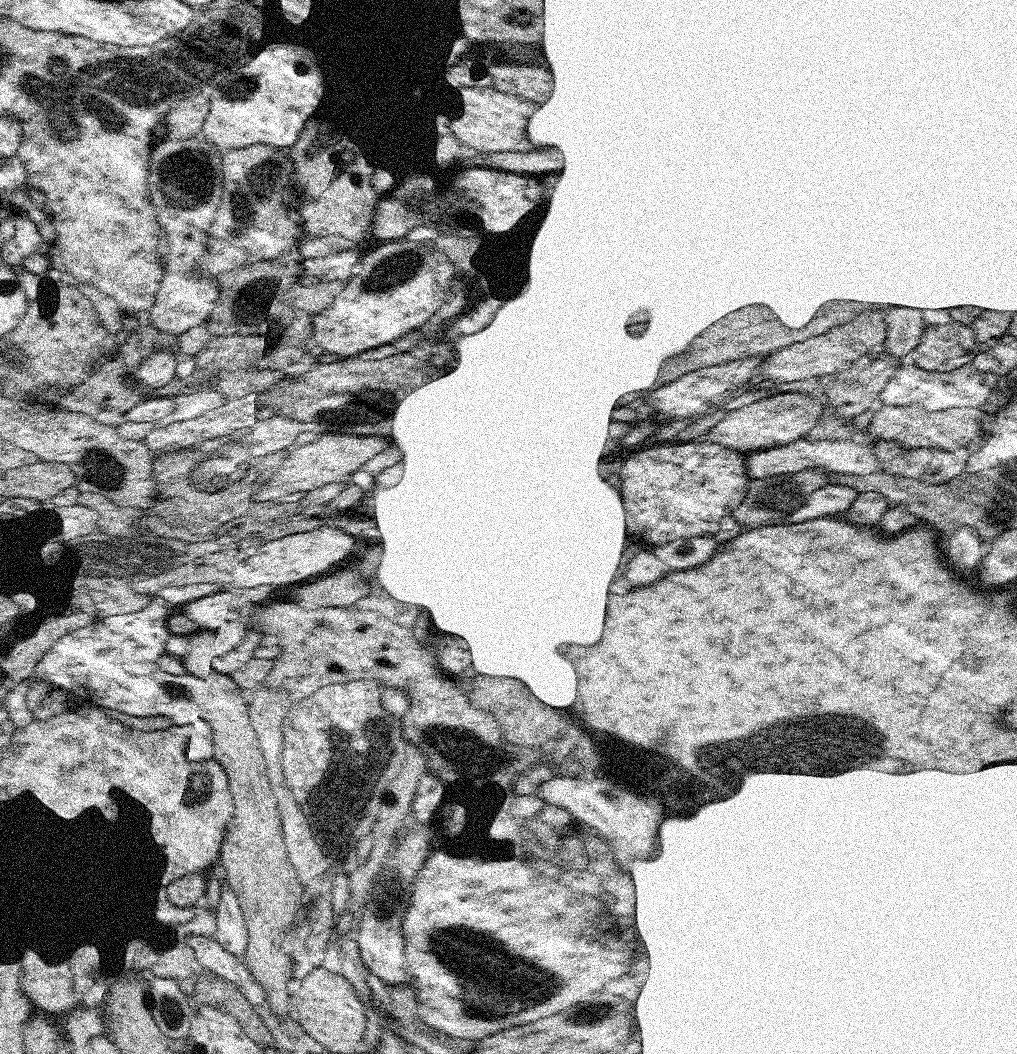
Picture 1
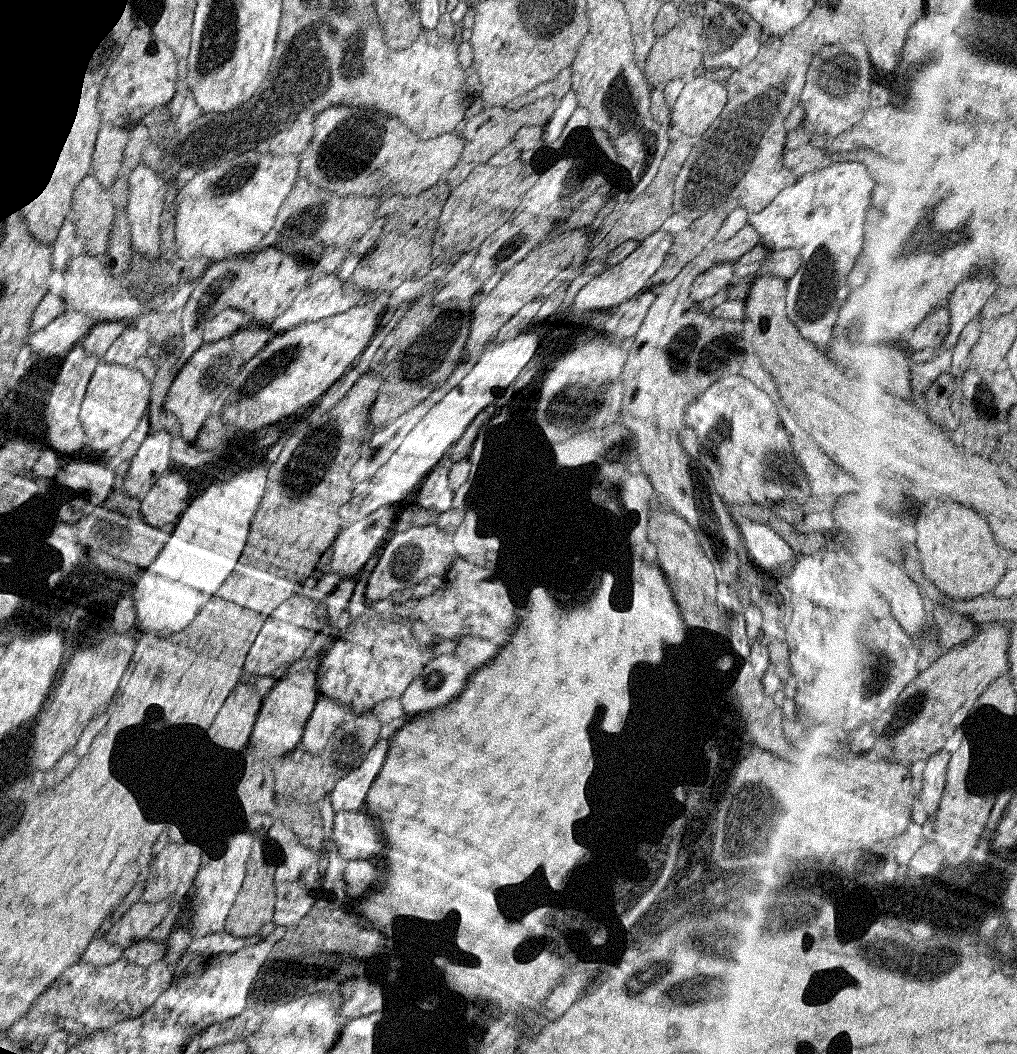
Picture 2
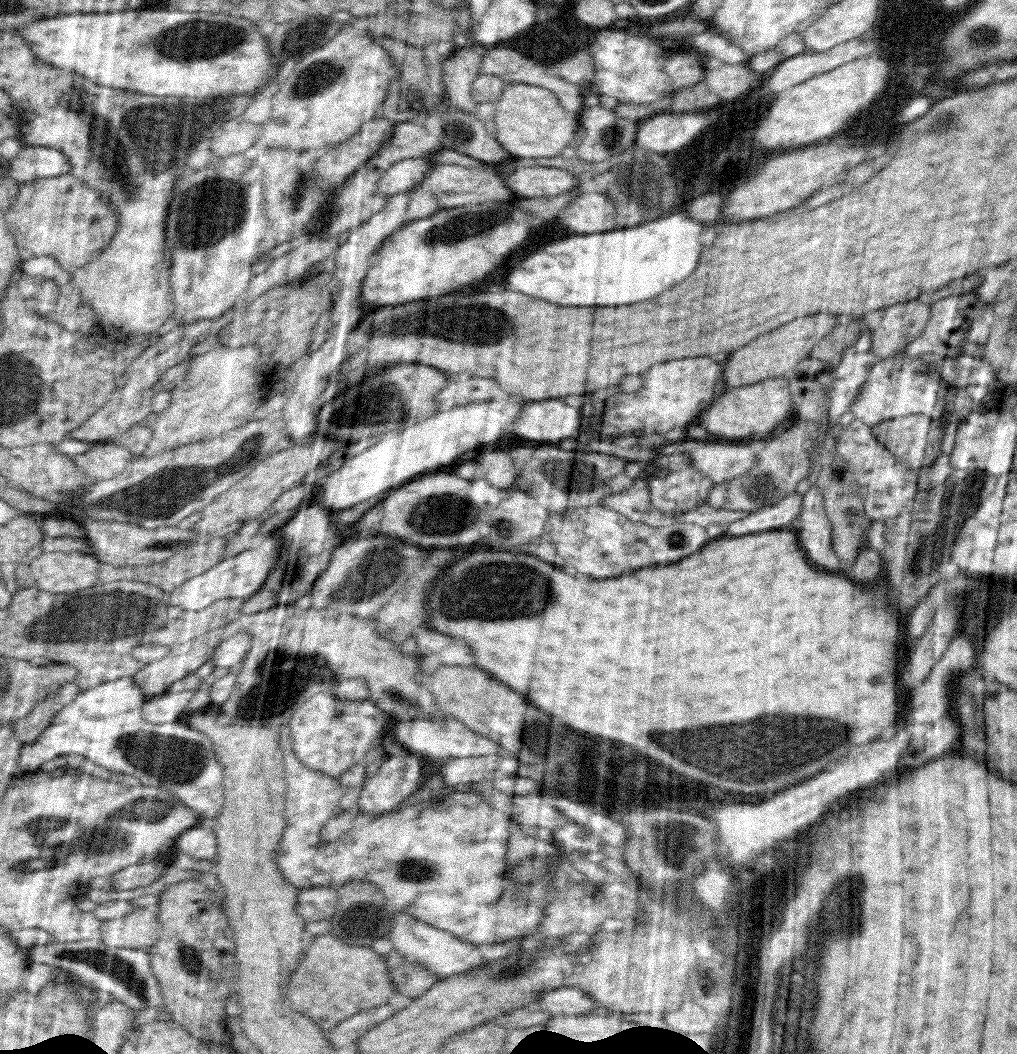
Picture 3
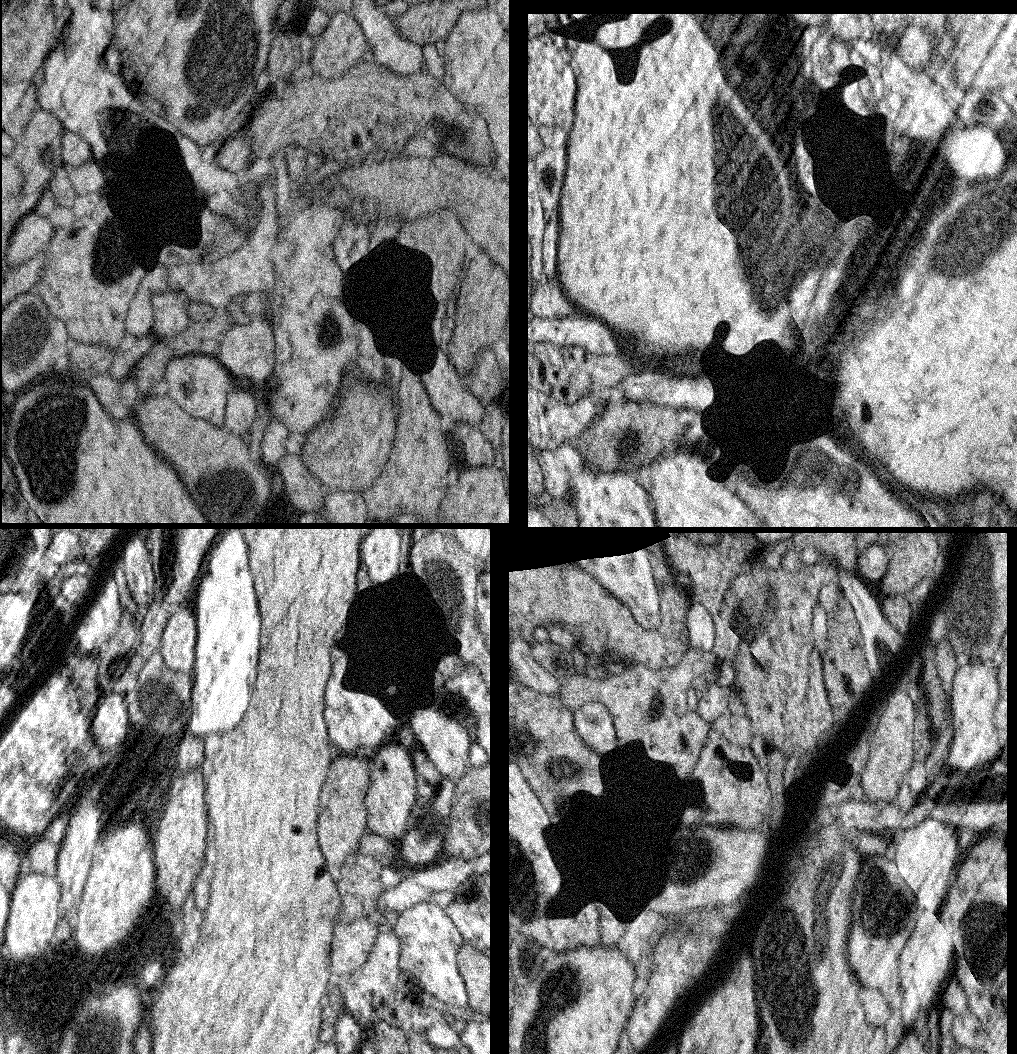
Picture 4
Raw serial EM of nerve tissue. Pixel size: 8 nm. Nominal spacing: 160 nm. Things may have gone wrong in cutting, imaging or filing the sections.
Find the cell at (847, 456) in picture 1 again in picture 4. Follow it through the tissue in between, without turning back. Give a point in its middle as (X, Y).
(443, 737)

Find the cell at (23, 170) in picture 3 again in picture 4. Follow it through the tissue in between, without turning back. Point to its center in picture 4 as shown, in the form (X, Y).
(596, 724)

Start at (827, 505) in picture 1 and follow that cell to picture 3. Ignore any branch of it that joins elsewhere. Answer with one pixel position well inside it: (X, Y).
(790, 509)

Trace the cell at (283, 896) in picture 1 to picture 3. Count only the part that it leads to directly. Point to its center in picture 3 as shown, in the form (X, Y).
(249, 825)

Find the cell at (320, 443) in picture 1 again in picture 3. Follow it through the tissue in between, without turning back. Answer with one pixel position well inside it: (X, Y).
(258, 489)

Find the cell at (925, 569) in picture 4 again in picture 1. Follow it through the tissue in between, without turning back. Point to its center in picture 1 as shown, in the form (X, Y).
(41, 481)

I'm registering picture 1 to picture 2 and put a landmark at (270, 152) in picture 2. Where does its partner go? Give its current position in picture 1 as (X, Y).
(214, 93)

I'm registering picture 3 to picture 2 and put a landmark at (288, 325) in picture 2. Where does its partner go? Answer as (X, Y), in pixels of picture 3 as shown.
(391, 231)

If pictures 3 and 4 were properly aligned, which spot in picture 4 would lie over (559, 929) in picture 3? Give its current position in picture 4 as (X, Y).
(419, 473)

